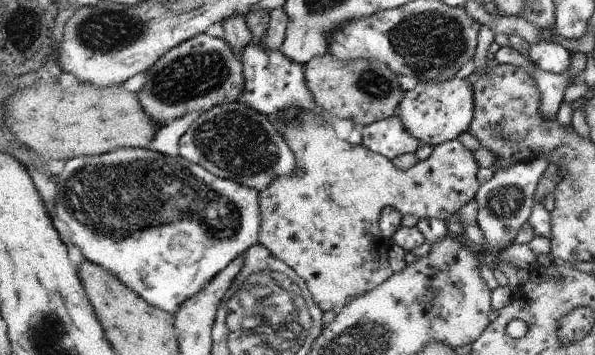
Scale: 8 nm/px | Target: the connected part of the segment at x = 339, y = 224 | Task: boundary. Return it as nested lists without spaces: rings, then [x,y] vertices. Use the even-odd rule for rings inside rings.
[[[315,108],[313,111],[287,109],[285,112],[280,112],[279,115],[273,119],[273,122],[275,123],[277,133],[285,139],[285,143],[289,145],[289,149],[295,153],[297,169],[293,171],[293,175],[279,175],[275,181],[269,183],[267,189],[260,191],[260,214],[263,218],[263,223],[261,224],[258,242],[266,246],[274,255],[280,258],[281,261],[292,266],[300,277],[305,277],[305,281],[309,281],[308,289],[313,289],[313,297],[317,297],[317,301],[319,301],[319,305],[321,305],[320,308],[325,311],[338,311],[343,309],[351,300],[355,300],[356,297],[363,295],[363,293],[375,289],[377,286],[385,283],[389,277],[392,277],[394,272],[391,271],[389,261],[387,261],[387,249],[389,249],[389,245],[385,247],[385,241],[381,239],[381,233],[383,233],[383,231],[381,231],[380,227],[380,216],[385,209],[393,207],[393,209],[397,209],[401,215],[407,215],[407,213],[409,213],[409,215],[415,215],[417,219],[427,219],[427,217],[431,217],[431,219],[437,218],[445,222],[457,211],[457,209],[461,209],[465,203],[473,201],[476,197],[476,193],[480,189],[480,164],[476,160],[475,153],[466,149],[463,143],[460,143],[458,139],[436,145],[432,154],[426,160],[421,160],[413,167],[403,171],[397,169],[389,158],[386,158],[383,154],[370,150],[363,145],[363,143],[352,146],[347,140],[340,140],[335,133],[332,123],[325,121],[321,116],[320,110],[316,110]]]

